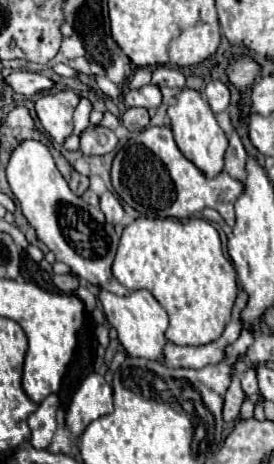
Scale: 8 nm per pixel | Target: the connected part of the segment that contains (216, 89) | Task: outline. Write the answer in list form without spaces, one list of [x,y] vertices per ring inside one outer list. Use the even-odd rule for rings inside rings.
[[[213,80],[213,82],[209,82],[207,88],[205,88],[205,98],[207,98],[211,110],[213,110],[215,114],[219,114],[219,112],[223,112],[223,110],[229,108],[231,92],[229,92],[229,88],[227,88],[221,80]]]

